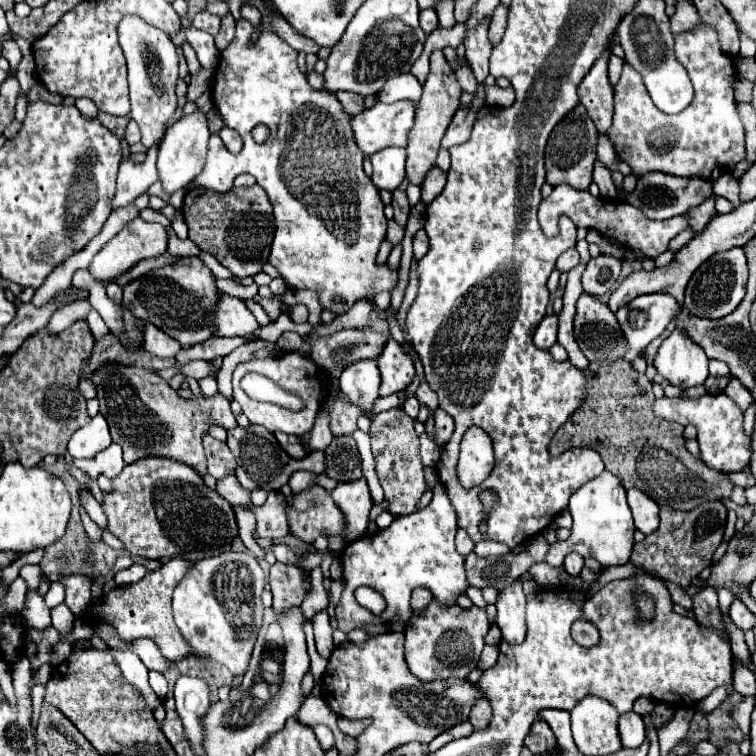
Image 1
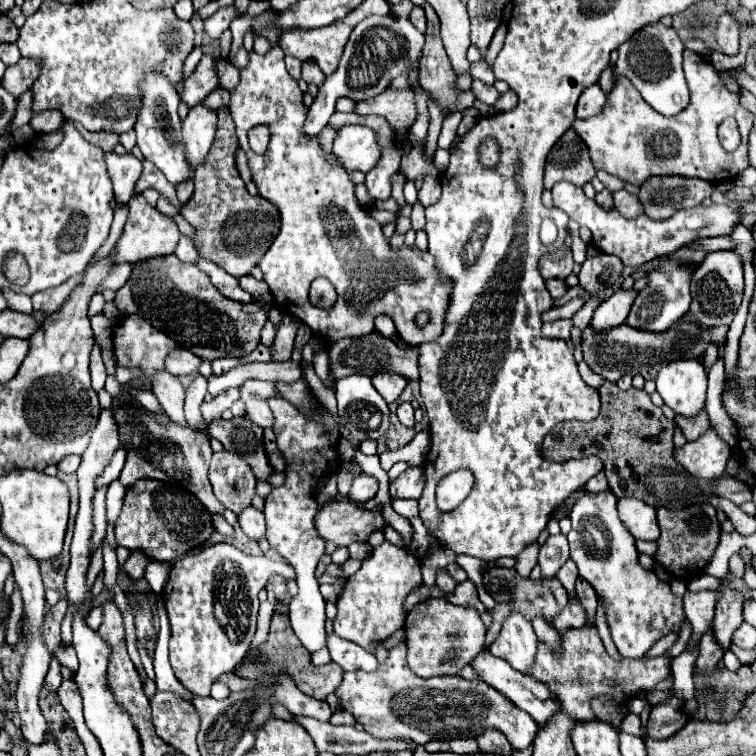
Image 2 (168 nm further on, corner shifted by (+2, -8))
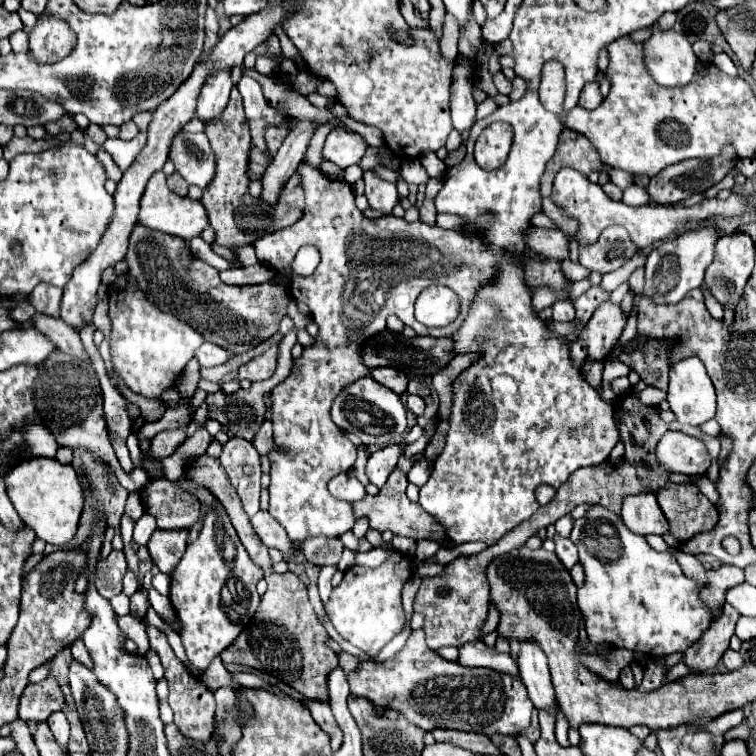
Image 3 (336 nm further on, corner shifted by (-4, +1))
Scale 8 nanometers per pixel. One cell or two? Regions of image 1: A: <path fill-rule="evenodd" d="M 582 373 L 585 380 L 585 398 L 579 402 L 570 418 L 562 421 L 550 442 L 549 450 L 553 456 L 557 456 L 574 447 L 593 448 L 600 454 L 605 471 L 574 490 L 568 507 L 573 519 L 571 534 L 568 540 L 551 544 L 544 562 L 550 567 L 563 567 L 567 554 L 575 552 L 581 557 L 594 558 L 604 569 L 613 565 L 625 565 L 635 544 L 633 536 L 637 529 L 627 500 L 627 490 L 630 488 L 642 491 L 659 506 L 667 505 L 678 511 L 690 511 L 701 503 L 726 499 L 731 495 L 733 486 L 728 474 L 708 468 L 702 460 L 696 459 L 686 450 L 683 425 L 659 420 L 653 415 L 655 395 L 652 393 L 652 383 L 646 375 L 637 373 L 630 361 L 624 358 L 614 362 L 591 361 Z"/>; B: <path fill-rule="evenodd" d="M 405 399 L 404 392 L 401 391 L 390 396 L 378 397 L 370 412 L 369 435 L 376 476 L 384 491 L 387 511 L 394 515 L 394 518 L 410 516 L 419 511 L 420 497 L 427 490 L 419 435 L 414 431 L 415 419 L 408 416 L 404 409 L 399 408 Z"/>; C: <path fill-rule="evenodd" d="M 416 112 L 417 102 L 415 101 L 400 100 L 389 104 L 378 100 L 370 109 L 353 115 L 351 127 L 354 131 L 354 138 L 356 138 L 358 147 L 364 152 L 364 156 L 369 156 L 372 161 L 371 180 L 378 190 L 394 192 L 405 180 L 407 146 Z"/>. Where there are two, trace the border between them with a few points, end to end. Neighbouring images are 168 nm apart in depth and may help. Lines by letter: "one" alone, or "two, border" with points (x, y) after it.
A: two, border (605, 470), (611, 471), (627, 489)
B: two, border (398, 408), (388, 408), (371, 417)
C: two, border (406, 148), (401, 145), (387, 146), (369, 156)

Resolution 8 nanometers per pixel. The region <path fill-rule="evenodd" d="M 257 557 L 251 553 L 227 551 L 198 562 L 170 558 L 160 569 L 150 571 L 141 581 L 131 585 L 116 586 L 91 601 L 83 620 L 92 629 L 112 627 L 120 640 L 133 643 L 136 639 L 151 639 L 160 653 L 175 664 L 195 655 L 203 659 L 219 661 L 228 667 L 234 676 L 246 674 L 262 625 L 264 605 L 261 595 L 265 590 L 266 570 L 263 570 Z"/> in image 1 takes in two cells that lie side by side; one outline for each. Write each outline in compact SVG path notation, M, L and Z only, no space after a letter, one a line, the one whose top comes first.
M227 551L207 559L194 562L187 577L183 577L173 594L172 607L176 626L184 640L191 647L191 655L203 659L219 661L228 667L234 676L246 674L262 625L264 605L261 595L265 590L266 570L263 570L257 557L251 553Z
M170 558L160 569L150 571L141 581L131 585L116 586L103 592L96 601L91 601L83 620L86 620L94 630L103 626L112 627L120 636L120 640L125 643L133 643L136 639L151 639L165 659L175 664L186 660L191 656L191 647L176 626L172 599L176 587L183 577L187 577L192 566L192 562L183 558Z

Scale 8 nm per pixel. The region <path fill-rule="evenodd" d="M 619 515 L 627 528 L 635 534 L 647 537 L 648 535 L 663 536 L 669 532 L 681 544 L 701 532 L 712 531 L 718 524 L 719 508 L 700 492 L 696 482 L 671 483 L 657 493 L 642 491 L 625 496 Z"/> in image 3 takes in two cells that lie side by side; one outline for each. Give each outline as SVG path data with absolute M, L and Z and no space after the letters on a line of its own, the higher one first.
M696 482L668 484L655 496L668 520L669 533L680 544L701 532L712 531L718 524L719 508L700 492Z
M653 492L625 496L619 515L628 529L640 536L663 536L669 532L668 520Z

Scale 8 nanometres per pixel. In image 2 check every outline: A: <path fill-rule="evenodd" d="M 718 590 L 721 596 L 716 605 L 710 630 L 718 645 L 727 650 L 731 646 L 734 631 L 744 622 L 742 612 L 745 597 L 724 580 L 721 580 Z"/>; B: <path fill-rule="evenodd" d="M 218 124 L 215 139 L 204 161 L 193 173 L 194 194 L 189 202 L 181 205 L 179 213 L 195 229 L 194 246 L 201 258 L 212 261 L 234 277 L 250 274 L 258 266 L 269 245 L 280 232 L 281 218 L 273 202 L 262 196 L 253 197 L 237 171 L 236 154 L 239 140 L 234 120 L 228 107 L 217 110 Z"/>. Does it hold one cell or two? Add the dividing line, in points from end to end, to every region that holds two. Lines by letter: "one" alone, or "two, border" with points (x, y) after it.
A: one
B: one

